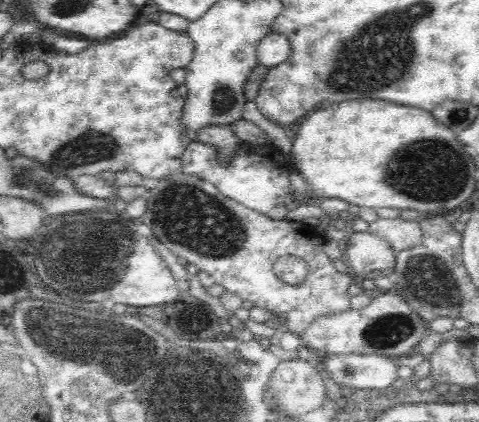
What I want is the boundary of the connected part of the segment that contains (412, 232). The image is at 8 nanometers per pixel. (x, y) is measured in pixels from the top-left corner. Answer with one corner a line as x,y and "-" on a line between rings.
377,219
368,223
367,231
385,239
395,255
405,249
413,249
413,246
419,245
422,240
420,223
417,221

